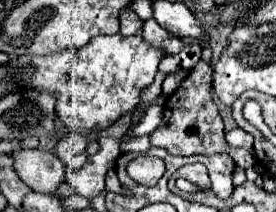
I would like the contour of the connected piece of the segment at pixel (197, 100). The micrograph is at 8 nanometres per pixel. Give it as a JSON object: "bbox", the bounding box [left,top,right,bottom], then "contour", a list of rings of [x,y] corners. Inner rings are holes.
{"bbox":[149,60,256,168],"contour":[[[200,60],[194,70],[182,80],[180,88],[170,98],[166,98],[162,122],[149,138],[153,146],[166,148],[166,152],[172,156],[228,154],[242,168],[250,168],[256,164],[252,148],[230,148],[230,144],[226,142],[224,122],[218,106],[212,100],[212,68],[204,60]]]}

